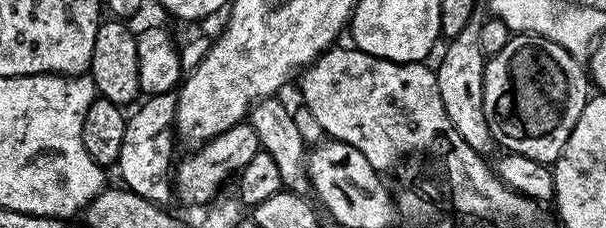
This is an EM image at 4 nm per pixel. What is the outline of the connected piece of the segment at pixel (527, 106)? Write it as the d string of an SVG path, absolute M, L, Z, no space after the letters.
M533 33L511 36L510 41L487 60L486 70L482 72L484 115L488 119L491 137L499 146L503 145L501 148L505 152L528 155L528 159L536 159L545 165L558 160L588 100L588 77L583 66L581 69L578 65L581 65L579 58L564 51L564 47L547 37L536 37Z

